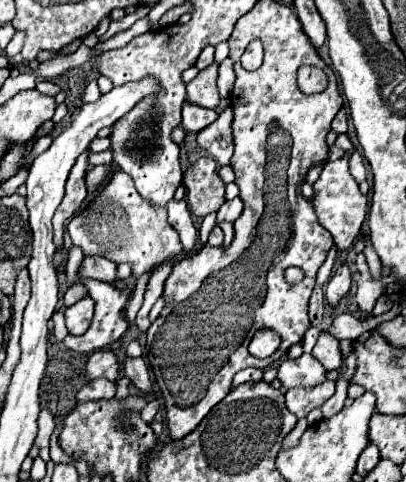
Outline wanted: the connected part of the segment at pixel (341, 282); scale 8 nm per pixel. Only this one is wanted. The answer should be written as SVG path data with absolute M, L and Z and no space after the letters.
M341 264L325 284L325 298L329 300L329 304L337 306L337 302L349 292L349 286L351 286L351 270L347 264Z

